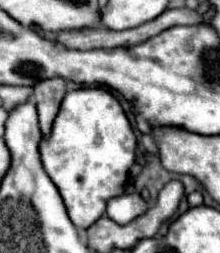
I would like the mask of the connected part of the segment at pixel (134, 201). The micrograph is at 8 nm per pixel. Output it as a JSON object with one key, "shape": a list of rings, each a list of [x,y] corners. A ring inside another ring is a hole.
{"shape":[[[135,192],[135,194],[123,194],[123,196],[109,200],[105,214],[117,224],[129,224],[133,218],[145,214],[147,208],[149,208],[147,202]]]}

